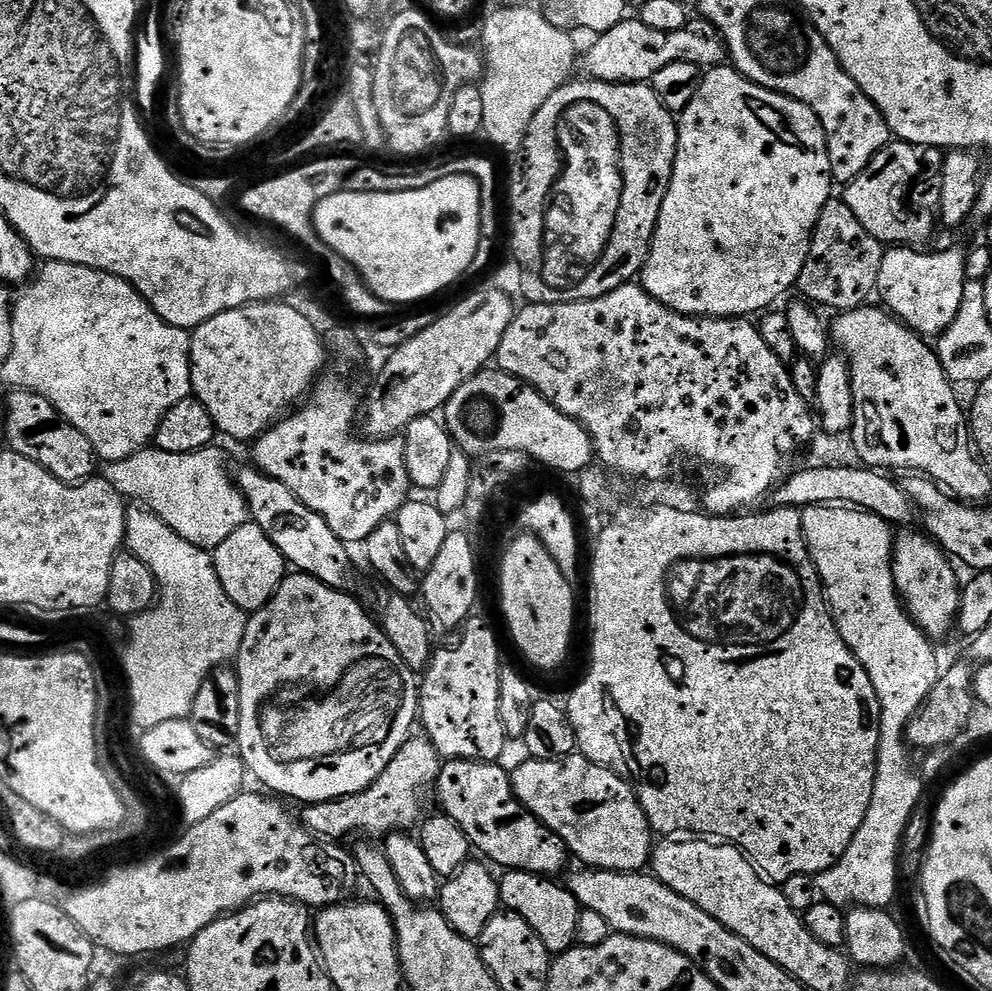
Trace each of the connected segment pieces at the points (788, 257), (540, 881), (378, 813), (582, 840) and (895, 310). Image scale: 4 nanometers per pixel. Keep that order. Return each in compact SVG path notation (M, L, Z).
M721 66L703 73L698 94L684 107L678 116L676 133L676 161L672 167L672 181L668 187L666 198L662 202L662 210L658 214L656 229L652 235L652 247L648 250L648 259L638 277L639 283L658 302L662 302L670 310L680 312L684 316L697 318L748 318L771 309L779 296L796 288L798 278L802 274L802 266L806 266L806 258L810 254L810 242L816 229L822 210L833 199L834 181L830 170L830 154L828 139L824 133L822 122L800 100L791 100L781 92L772 92L769 88L758 86L753 80L747 80L743 74L731 66Z
M508 870L499 877L500 902L507 911L518 914L518 918L526 918L530 930L542 938L542 946L550 954L568 952L577 943L576 931L581 906L563 883L555 879L539 876L533 872Z
M413 734L398 750L398 754L390 758L390 766L382 770L380 777L369 788L341 800L307 805L303 809L303 827L317 837L327 838L332 842L343 841L343 836L348 836L351 832L368 838L383 838L392 832L415 829L425 815L424 803L428 796L430 800L433 795L441 767L440 751L429 742L427 736Z
M579 754L563 760L525 761L510 772L516 796L541 824L563 838L569 853L584 863L581 865L606 872L638 873L649 867L654 833L638 798L622 777Z
M892 246L885 251L882 270L878 270L878 296L884 299L883 307L912 331L919 332L925 338L939 338L954 322L955 315L962 306L963 288L968 280L964 265L966 256L956 248L948 248L945 252L928 252L925 256L919 256L916 252L919 251L912 246Z

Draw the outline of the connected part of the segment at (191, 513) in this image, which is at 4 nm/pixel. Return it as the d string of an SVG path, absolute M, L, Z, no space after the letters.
M149 446L130 454L130 458L105 463L102 476L125 501L150 509L174 534L186 538L186 542L214 550L222 546L238 526L250 520L248 503L236 485L233 469L228 469L223 450L216 447L194 450L190 454L170 454L170 450Z

